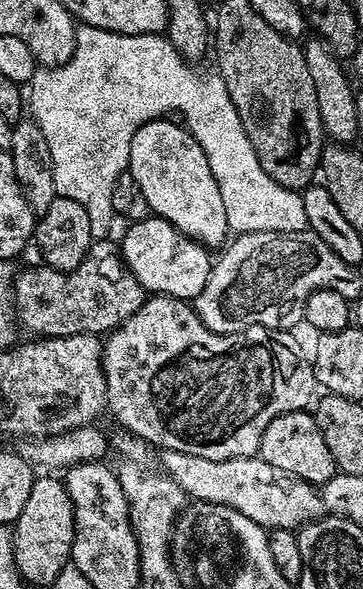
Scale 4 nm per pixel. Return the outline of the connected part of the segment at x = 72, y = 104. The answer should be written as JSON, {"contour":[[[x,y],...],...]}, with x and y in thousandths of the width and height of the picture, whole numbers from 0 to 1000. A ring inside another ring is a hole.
{"contour":[[[215,42],[196,102],[171,112],[105,115],[74,141],[74,187],[107,217],[118,217],[118,233],[140,250],[157,333],[229,346],[229,353],[240,353],[240,374],[251,374],[259,406],[287,406],[317,375],[306,324],[317,321],[317,306],[328,306],[328,290],[355,273],[372,224],[383,224],[394,211],[477,197],[490,187],[512,200],[521,226],[548,251],[559,251],[570,278],[581,278],[592,312],[603,312],[603,333],[614,333],[634,392],[689,397],[843,389],[829,329],[780,319],[725,292],[606,126],[579,124],[579,132],[556,139],[532,126],[496,132],[521,112],[463,63],[444,58],[331,58]],[[209,228],[218,287],[256,295],[287,268],[311,268],[311,275],[278,282],[281,292],[300,295],[281,309],[267,302],[248,309],[223,302],[212,316],[201,316],[201,248],[190,239]]]}

